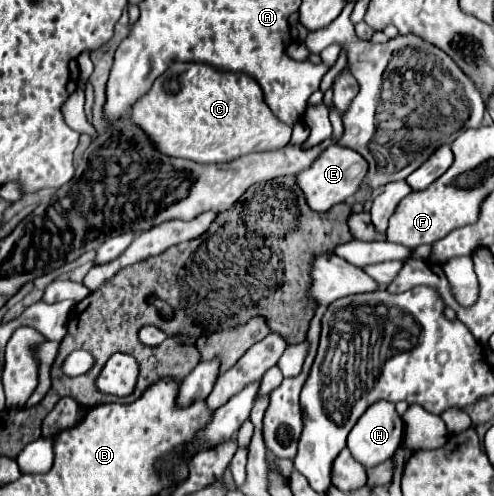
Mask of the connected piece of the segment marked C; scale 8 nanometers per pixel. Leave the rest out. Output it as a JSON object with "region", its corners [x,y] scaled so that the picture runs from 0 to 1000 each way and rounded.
{"region":[[[409,125],[348,129],[324,157],[316,157],[308,177],[271,206],[267,242],[287,262],[304,266],[304,278],[312,282],[312,290],[320,290],[324,306],[397,323],[405,331],[449,331],[470,327],[506,306],[563,302],[579,294],[591,274],[591,258],[563,242],[534,206],[530,177],[514,157],[506,157],[502,149],[445,145],[433,133]]]}

